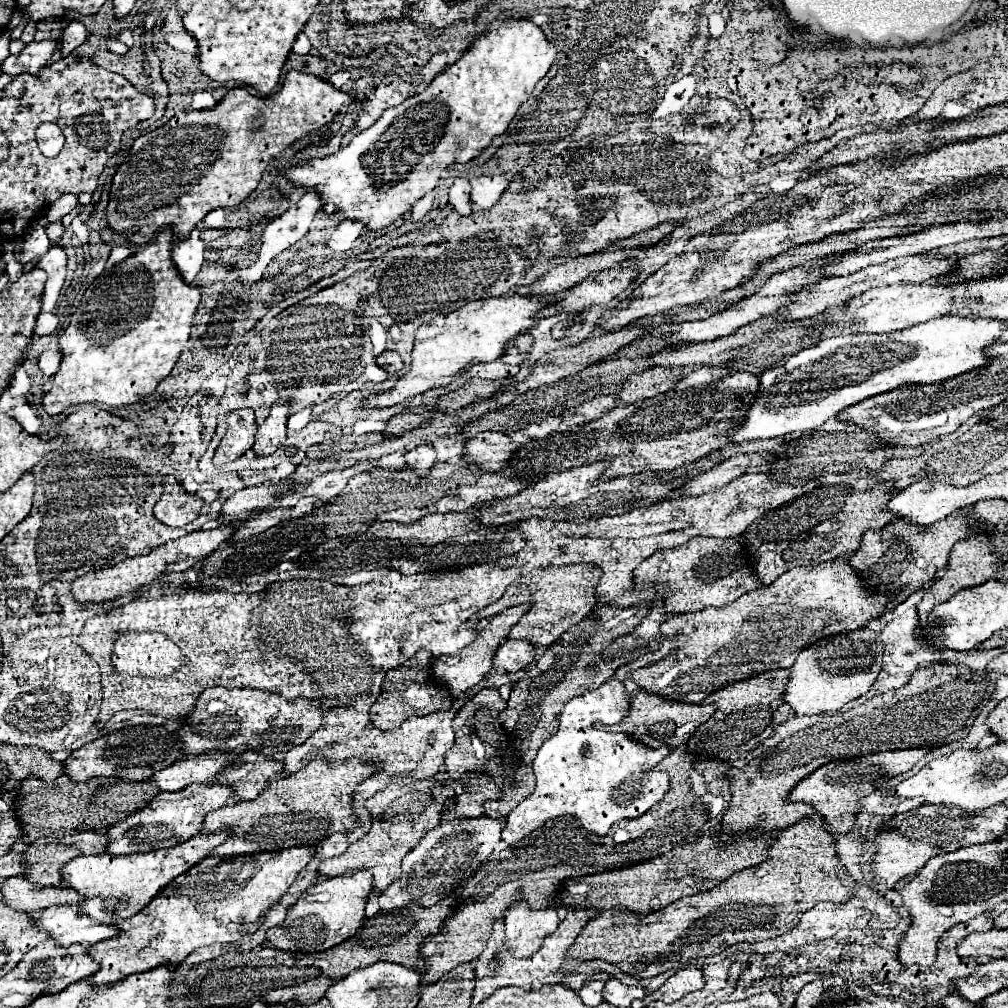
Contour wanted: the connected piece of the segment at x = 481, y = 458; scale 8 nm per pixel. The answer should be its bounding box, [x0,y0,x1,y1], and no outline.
[464,431,516,471]

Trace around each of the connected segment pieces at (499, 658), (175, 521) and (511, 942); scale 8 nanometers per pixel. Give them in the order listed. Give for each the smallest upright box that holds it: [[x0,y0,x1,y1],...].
[[492,641,534,673],[154,477,202,527],[504,901,558,957]]

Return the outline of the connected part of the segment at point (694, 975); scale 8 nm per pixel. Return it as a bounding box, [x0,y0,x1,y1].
[650,967,704,1003]

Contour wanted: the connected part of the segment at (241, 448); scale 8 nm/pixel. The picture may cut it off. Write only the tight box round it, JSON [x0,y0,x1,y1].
[214,409,256,465]

